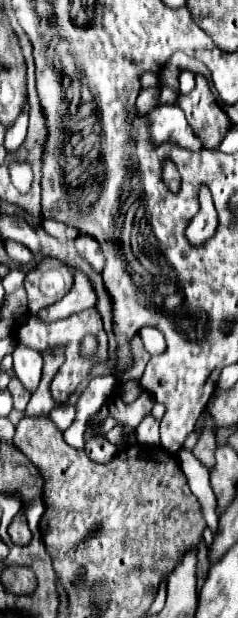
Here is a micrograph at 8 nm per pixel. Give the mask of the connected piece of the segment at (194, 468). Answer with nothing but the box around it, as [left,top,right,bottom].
[177,449,219,533]

